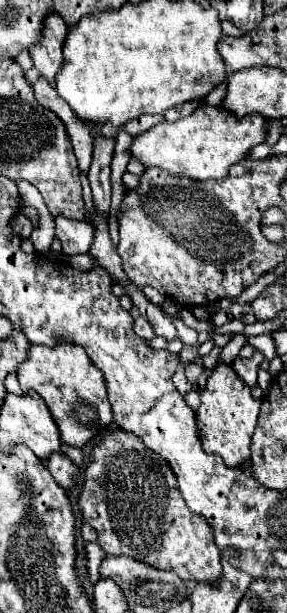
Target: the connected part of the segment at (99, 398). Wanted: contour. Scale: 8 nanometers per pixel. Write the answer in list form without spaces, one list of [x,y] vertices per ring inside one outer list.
[[[60,340],[56,346],[32,344],[32,348],[28,348],[28,360],[16,368],[16,374],[22,388],[32,388],[44,398],[64,442],[82,448],[96,432],[112,422],[104,376],[88,360],[84,348],[68,344],[66,340]]]

